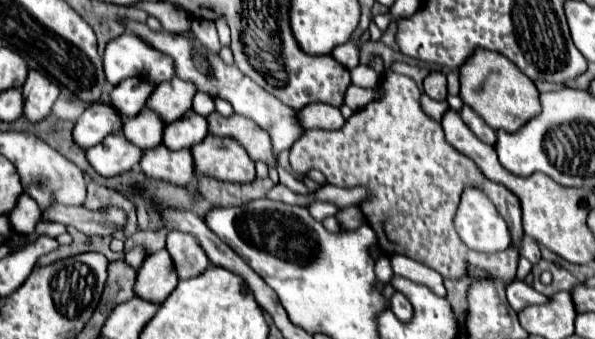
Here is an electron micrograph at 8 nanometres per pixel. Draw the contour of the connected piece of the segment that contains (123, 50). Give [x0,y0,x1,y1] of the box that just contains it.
[103,32,175,86]

